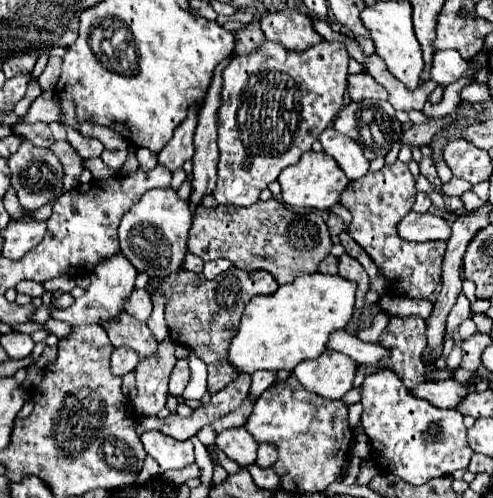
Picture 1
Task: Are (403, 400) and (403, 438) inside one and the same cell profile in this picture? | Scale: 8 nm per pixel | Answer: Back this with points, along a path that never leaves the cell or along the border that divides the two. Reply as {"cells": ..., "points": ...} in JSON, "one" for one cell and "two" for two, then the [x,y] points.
{"cells":"one","points":[[401,420]]}

